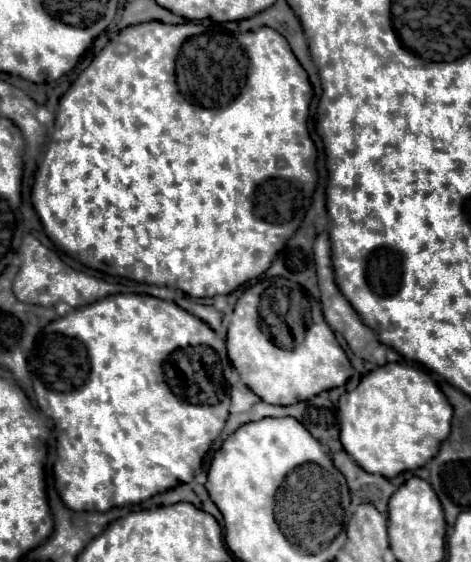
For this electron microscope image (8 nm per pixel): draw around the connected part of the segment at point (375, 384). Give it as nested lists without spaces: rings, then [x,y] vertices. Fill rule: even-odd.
[[[386,363],[368,375],[362,377],[354,391],[348,391],[338,401],[340,415],[340,441],[350,457],[368,473],[378,473],[386,479],[392,479],[404,471],[412,471],[424,467],[428,459],[432,459],[444,437],[450,433],[452,407],[440,387],[432,381],[432,377],[418,367],[402,365],[402,363]]]

